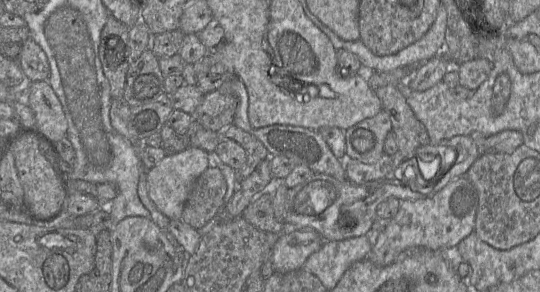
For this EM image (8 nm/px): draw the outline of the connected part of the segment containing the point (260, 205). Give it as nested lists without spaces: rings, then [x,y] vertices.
[[[268,194],[256,195],[243,210],[242,217],[261,231],[278,235],[283,232],[283,224],[276,220],[272,197]]]

